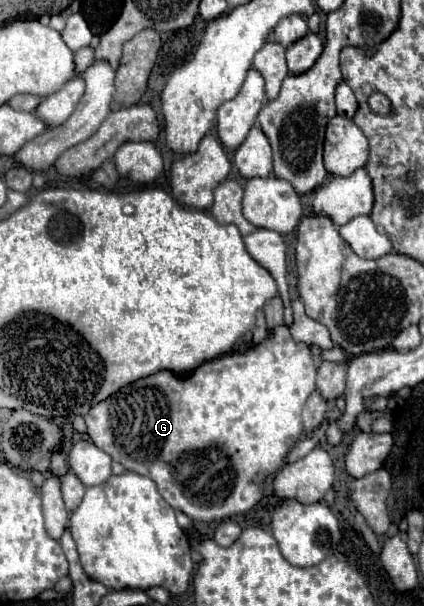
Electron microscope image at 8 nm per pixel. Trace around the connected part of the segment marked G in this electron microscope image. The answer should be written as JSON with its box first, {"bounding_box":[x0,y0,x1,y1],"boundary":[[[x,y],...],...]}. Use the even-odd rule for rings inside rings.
{"bounding_box":[84,325,316,521],"boundary":[[[282,325],[274,329],[272,339],[250,351],[206,361],[188,375],[158,371],[138,379],[94,405],[84,421],[90,439],[128,471],[150,477],[170,507],[194,521],[220,521],[260,503],[266,481],[284,465],[288,451],[304,433],[302,407],[314,389],[316,365],[310,347],[296,343]]]}

